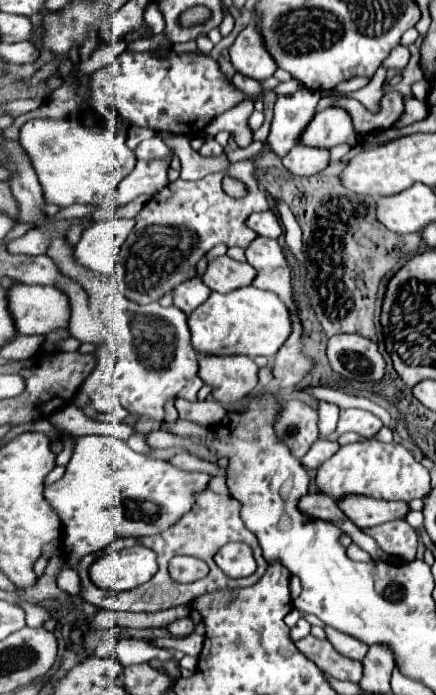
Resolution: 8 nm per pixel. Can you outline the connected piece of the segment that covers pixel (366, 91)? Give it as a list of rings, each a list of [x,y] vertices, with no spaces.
[[[381,66],[365,88],[361,88],[361,90],[357,90],[357,92],[353,92],[353,94],[337,94],[337,96],[355,98],[355,100],[363,102],[371,112],[377,112],[377,110],[379,110],[379,100],[381,100],[381,96],[383,96],[381,86],[383,86],[383,82],[385,82],[385,74],[387,74],[387,68]]]

